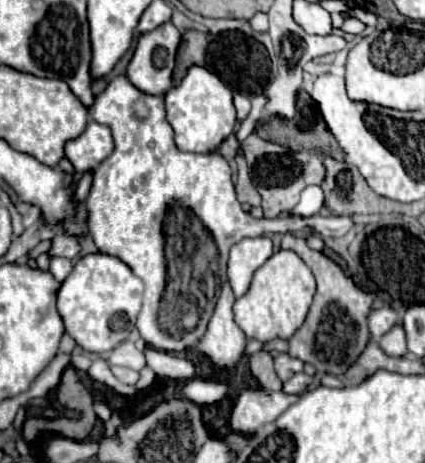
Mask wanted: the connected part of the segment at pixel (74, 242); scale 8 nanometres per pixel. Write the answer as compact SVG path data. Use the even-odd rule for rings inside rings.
M57 233L53 239L51 239L51 249L47 251L49 257L67 257L67 259L73 259L75 255L79 255L79 239L77 237L65 237L63 233Z

